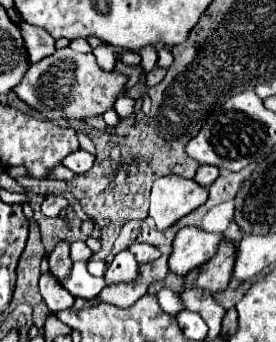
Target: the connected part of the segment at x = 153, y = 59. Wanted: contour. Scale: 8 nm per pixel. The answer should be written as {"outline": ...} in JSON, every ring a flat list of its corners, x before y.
{"outline":[[147,46,147,48,143,48,141,52,141,68,145,70,145,74,149,72,149,70,153,70,153,66,157,64,157,52,155,52,155,48,153,46]]}

